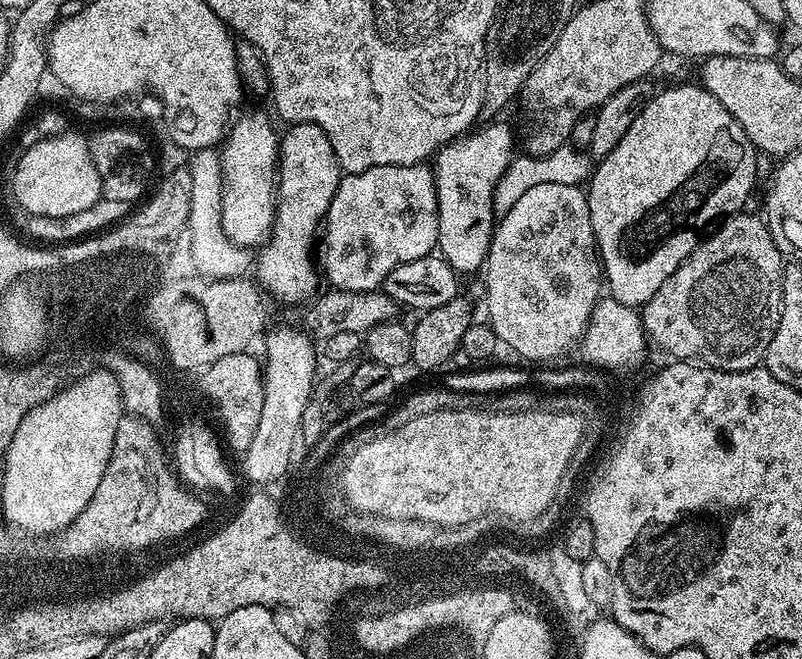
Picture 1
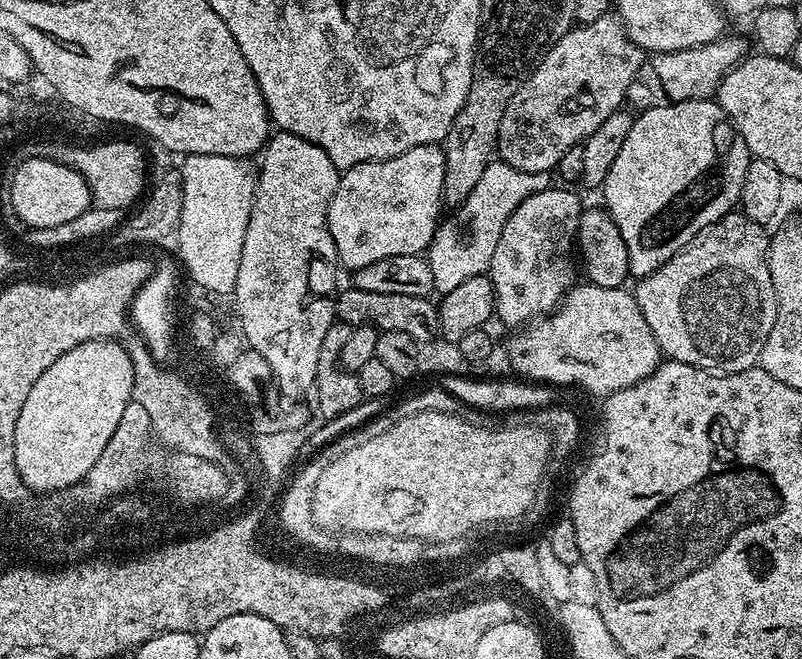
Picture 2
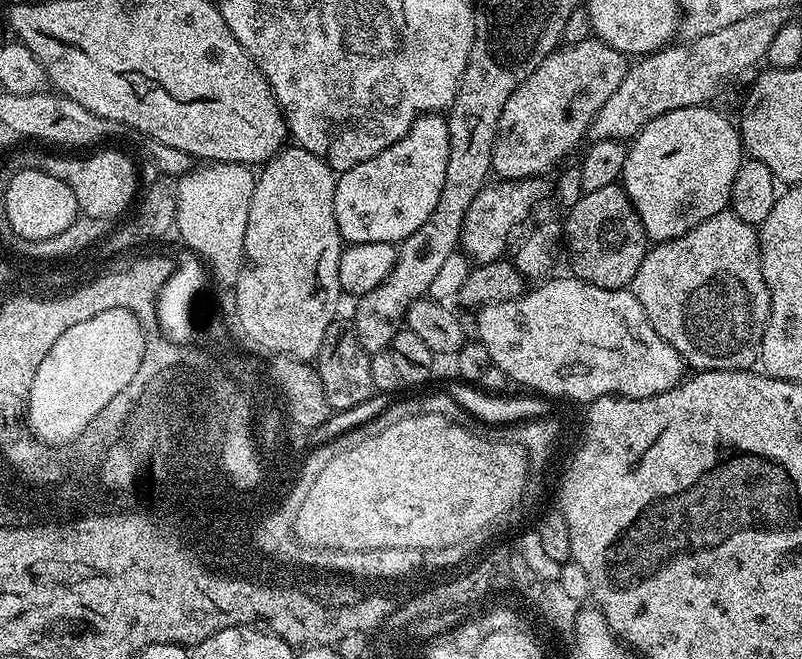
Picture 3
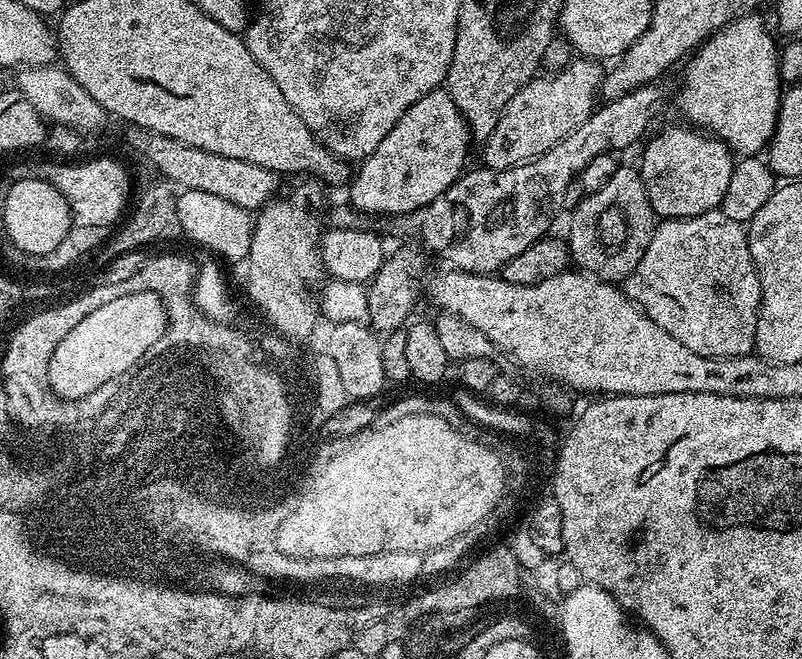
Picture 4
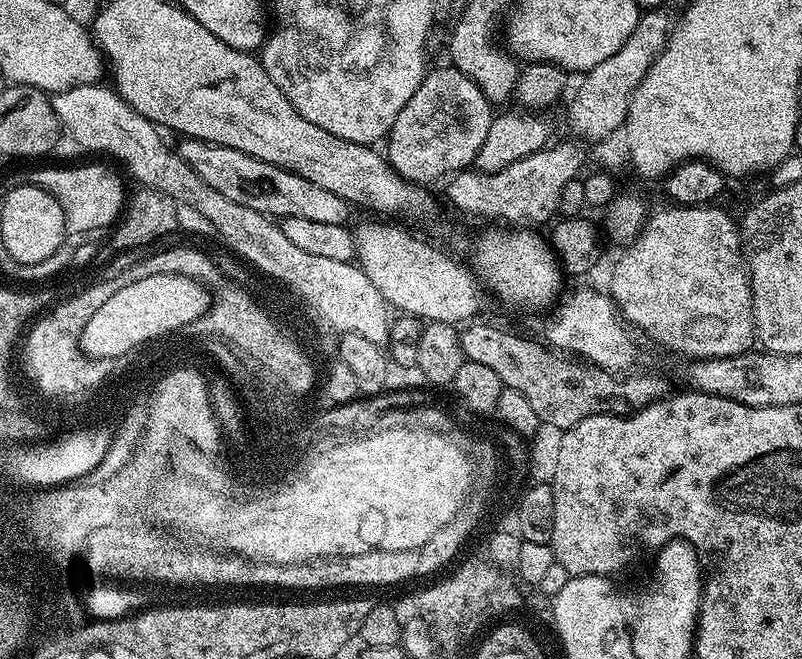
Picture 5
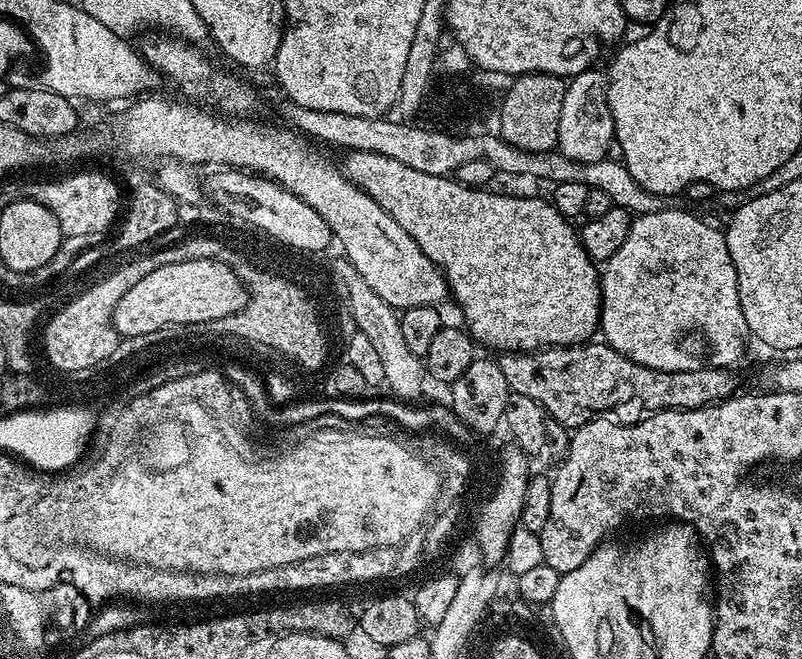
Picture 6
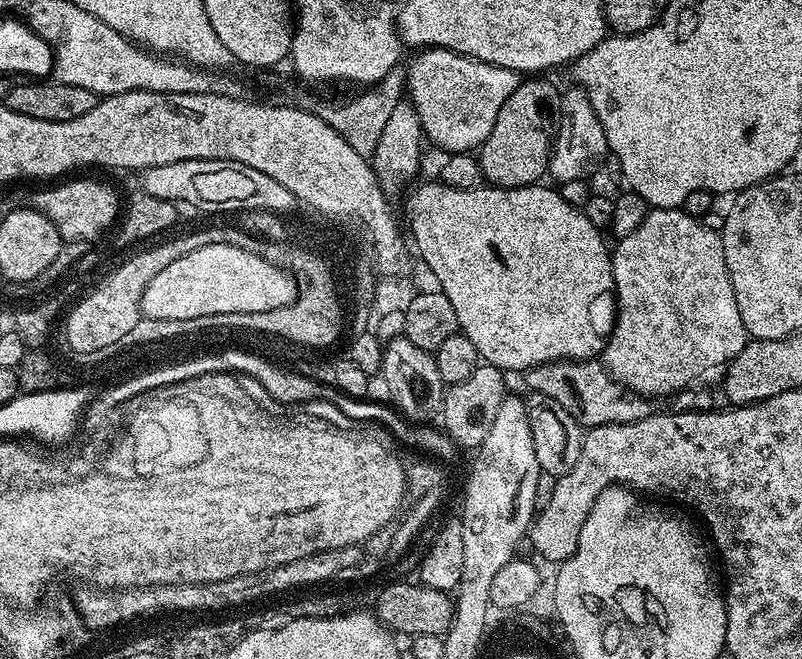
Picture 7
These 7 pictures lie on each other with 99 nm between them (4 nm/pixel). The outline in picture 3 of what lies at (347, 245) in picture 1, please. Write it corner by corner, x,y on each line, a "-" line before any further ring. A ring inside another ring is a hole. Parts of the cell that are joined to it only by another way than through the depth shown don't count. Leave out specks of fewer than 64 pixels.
428,112
424,116
419,116
410,126
407,136
403,136
398,142
394,142
394,146
386,146
386,150
382,150
374,158
339,173
336,178
336,189
334,190
334,218
338,222
341,241
345,245
361,244
362,242
386,242
398,246
403,240
410,238
418,230
418,226
422,226
422,222
426,222
430,218
430,214
434,214
434,206
438,206
438,194
442,194
442,182
446,182
446,161
449,159
450,130
448,129
447,119
443,115

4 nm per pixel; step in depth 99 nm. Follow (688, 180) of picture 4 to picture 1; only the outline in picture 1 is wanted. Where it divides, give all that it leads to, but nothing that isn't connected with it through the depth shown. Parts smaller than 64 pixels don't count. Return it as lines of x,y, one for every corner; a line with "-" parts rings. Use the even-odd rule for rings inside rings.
699,83
680,84
677,88
657,91
645,104
642,114
630,122
630,130
610,154
599,157
586,184
590,206
590,226
594,226
596,251
602,265
609,297
640,310
662,282
686,262
698,243
696,231
711,220
719,221
745,207
758,178
758,153
746,138
742,126

